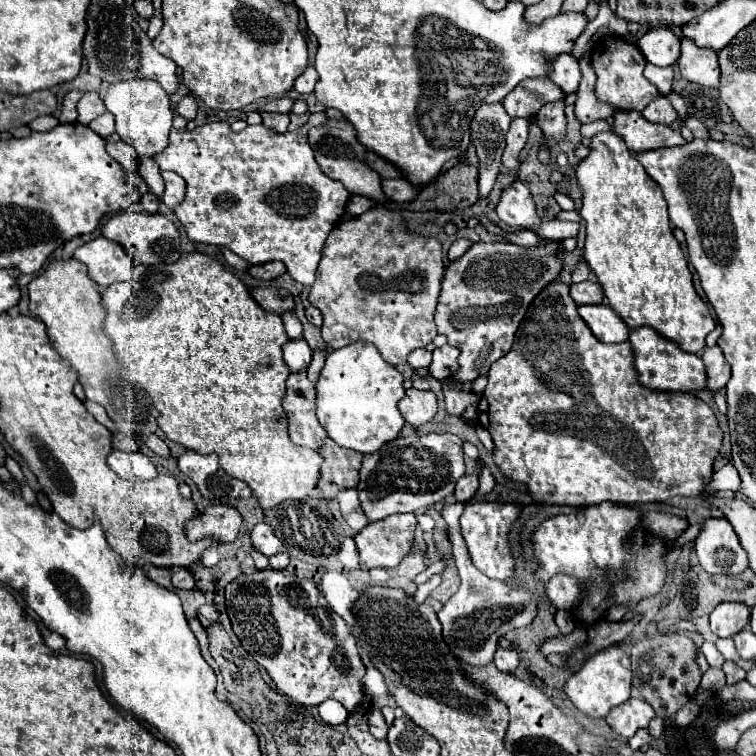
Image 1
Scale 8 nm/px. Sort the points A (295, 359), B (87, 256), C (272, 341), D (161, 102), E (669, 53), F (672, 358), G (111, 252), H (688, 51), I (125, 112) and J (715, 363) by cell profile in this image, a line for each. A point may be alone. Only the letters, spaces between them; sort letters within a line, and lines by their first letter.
A
B G
C
D I
E
F
H
J

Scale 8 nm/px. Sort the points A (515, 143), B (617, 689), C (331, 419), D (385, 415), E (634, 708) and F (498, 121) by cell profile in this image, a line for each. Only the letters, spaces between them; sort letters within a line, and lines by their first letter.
A
B
C D
E
F

